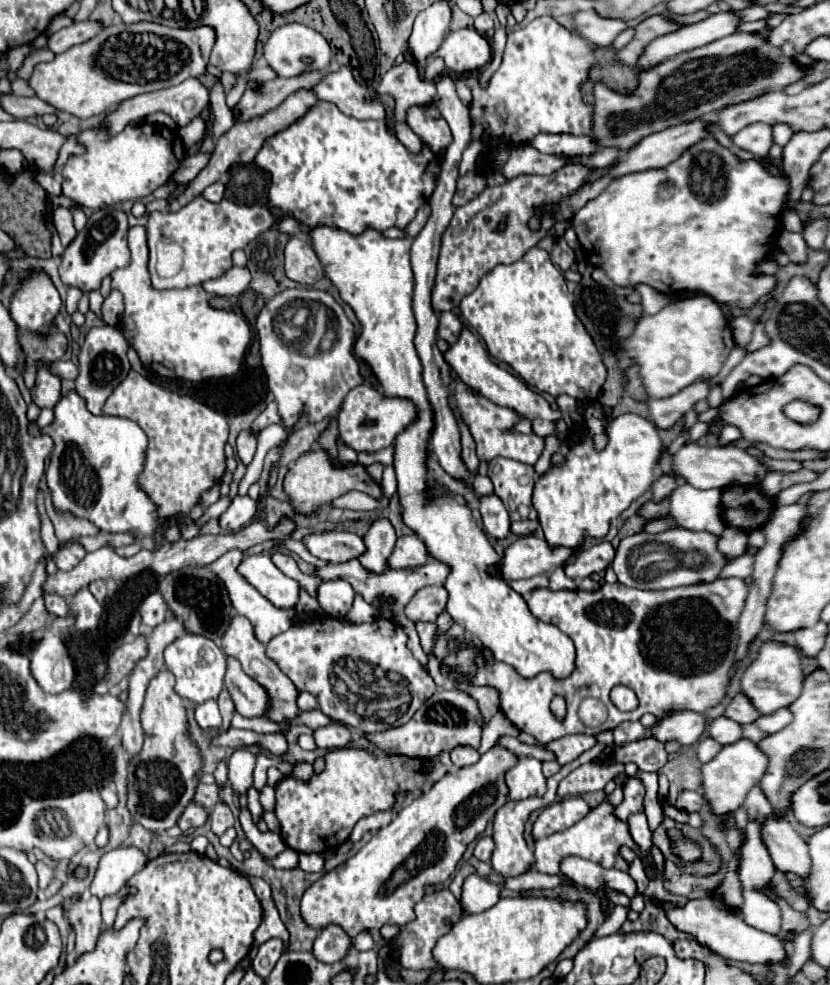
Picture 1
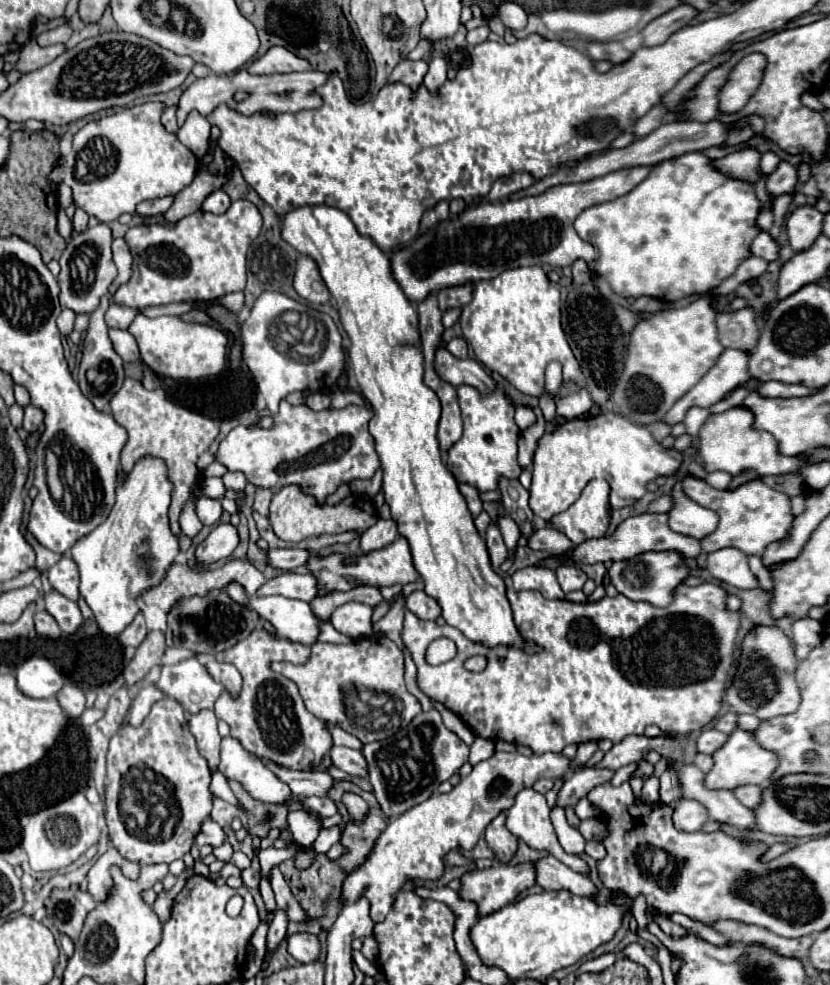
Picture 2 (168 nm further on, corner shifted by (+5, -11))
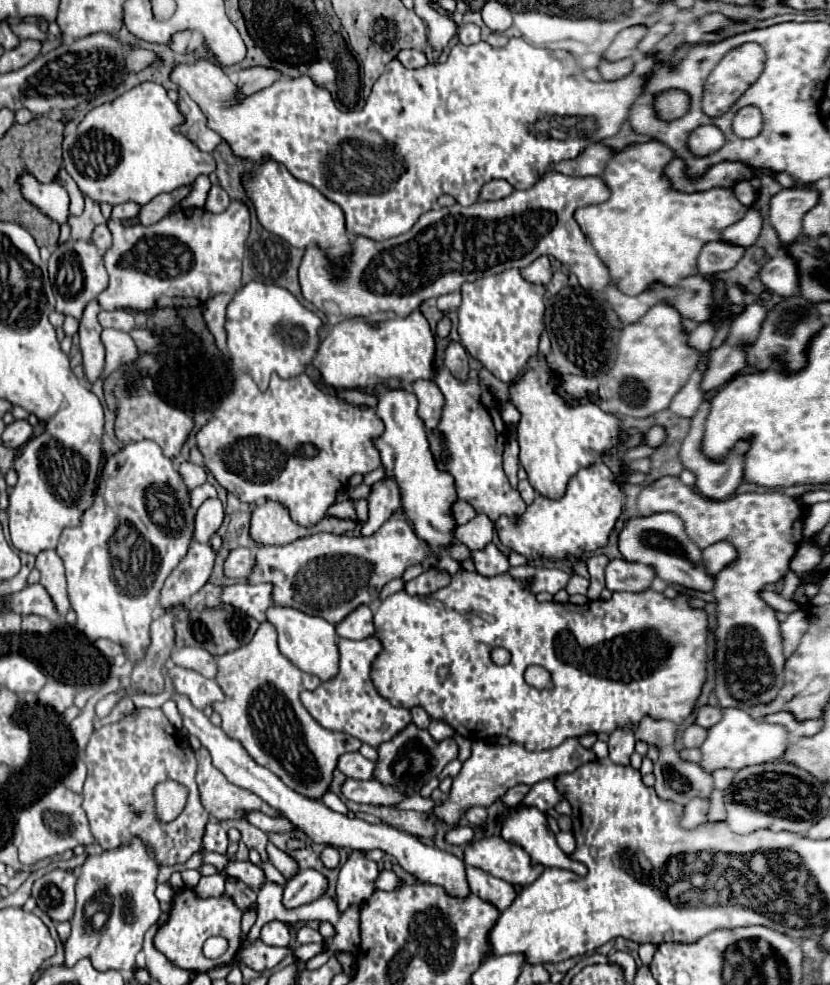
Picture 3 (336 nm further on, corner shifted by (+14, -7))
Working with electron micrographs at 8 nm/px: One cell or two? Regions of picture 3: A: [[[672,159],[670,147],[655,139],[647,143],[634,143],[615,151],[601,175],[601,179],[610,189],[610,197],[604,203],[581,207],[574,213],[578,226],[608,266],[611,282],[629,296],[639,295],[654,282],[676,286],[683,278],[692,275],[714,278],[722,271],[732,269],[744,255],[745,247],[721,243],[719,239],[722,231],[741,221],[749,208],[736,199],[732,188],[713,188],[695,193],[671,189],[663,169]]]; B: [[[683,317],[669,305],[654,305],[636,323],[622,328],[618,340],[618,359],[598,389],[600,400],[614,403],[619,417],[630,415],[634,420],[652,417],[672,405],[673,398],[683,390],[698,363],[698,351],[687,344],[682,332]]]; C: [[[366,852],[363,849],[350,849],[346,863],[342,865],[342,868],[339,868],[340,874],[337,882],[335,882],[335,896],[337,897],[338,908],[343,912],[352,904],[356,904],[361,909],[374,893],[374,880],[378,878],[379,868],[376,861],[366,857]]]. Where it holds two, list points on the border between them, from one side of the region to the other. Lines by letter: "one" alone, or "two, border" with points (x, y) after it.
A: two, border (718, 240), (707, 242), (699, 250), (696, 259), (698, 273)
B: one
C: one

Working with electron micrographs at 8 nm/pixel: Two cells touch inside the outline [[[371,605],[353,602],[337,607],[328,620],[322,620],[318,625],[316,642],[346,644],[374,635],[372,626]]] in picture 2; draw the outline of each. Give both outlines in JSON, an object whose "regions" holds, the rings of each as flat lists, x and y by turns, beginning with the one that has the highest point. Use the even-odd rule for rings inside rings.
{"regions":[[[350,601,337,607,328,621,337,631,351,637,351,640,359,640,374,635,373,611,371,605]],[[322,620,318,625,318,636,316,642,327,642,333,644,346,644,350,643,351,637,344,635,333,627,332,623,328,620]]]}

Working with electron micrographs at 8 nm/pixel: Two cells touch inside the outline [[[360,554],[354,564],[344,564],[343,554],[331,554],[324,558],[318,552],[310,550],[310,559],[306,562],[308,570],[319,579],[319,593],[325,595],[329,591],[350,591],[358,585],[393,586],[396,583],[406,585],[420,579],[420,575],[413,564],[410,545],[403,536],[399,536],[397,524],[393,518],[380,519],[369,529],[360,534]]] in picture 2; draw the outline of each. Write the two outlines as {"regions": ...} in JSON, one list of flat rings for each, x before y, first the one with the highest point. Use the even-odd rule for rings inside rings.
{"regions":[[[378,518,375,525,361,532,359,542,361,546,360,554,384,549,387,545,391,545,397,539,397,536,399,536,399,532,397,531,397,524,393,518,386,520]],[[397,536,397,539,387,545,384,549,371,551,371,553,359,555,354,564,344,564,345,556,343,554,331,554,324,558,318,556,318,552,310,550,310,559,306,562,308,570,313,572,319,579,319,593,325,595,329,591,350,591,358,585,366,586,393,586,396,583,406,585,420,579,420,575,413,564,410,545,403,536]]]}

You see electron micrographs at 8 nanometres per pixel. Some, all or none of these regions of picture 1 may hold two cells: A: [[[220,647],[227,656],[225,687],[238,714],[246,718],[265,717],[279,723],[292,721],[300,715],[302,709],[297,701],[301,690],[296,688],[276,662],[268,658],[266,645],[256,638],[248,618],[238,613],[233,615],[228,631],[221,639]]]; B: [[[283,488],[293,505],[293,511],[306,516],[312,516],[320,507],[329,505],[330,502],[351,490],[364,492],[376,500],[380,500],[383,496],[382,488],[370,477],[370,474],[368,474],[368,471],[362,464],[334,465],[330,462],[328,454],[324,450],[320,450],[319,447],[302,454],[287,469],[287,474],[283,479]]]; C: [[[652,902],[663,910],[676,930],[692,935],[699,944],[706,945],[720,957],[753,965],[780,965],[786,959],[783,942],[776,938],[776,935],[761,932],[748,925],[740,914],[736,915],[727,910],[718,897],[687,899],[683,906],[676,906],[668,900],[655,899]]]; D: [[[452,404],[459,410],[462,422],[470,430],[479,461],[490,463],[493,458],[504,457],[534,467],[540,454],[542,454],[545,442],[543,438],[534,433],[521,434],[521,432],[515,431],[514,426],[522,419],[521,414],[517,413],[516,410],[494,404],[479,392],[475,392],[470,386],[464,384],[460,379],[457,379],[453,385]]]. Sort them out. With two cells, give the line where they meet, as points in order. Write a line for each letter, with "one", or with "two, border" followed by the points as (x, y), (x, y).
A: two, border (227, 657), (235, 657), (242, 669), (263, 687), (267, 695), (265, 716)
B: one
C: one
D: one

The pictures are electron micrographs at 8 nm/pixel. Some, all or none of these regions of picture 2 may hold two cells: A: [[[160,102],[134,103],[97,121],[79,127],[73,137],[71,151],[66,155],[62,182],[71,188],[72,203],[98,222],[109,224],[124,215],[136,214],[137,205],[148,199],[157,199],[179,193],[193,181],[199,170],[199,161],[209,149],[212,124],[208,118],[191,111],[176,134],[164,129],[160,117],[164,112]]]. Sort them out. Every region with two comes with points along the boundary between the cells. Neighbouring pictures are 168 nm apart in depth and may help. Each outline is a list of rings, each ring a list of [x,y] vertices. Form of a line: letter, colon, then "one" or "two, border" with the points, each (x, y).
A: two, border (176, 134), (178, 139), (199, 160)

